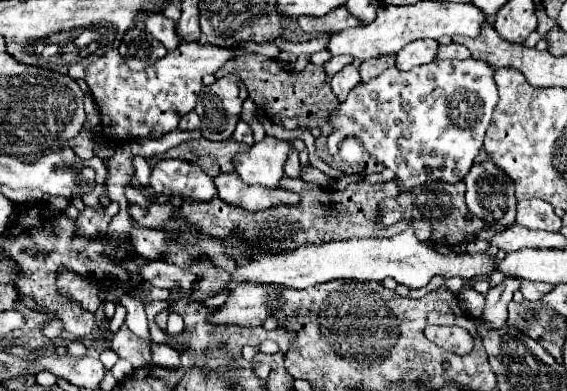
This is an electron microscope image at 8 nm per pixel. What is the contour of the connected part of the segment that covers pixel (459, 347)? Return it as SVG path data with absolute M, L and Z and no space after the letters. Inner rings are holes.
M427 326L425 336L447 352L469 354L473 348L471 334L459 326Z

